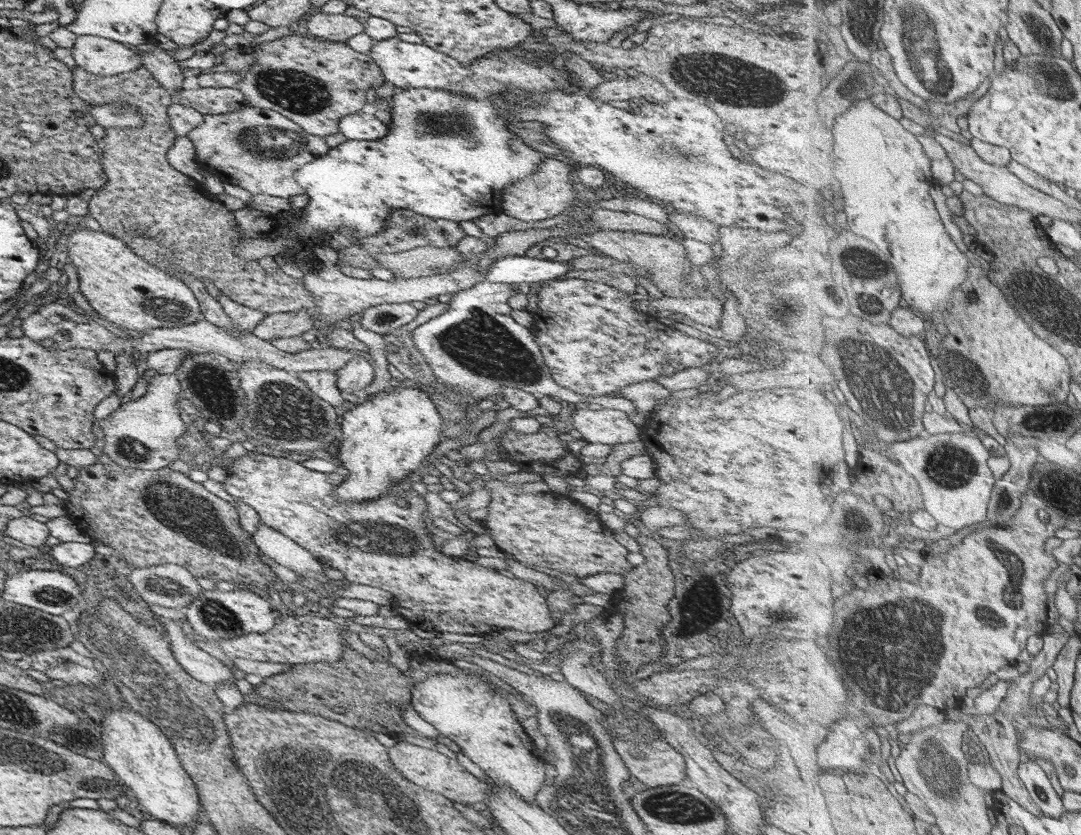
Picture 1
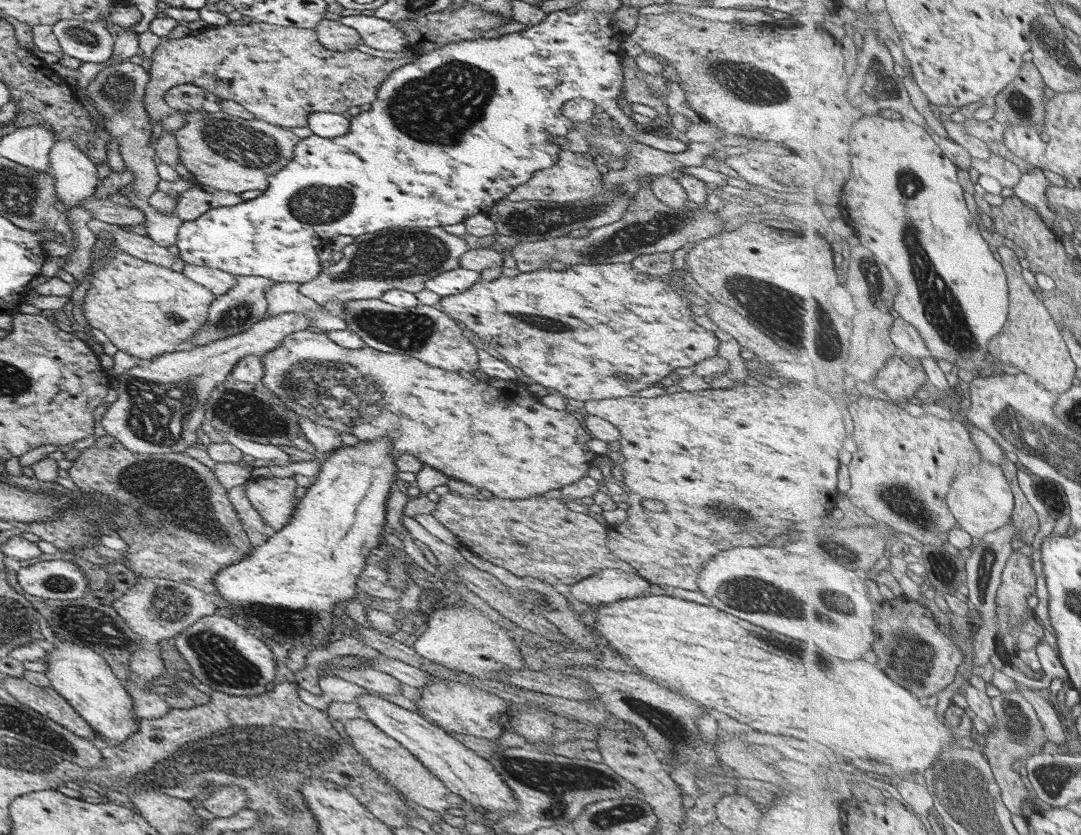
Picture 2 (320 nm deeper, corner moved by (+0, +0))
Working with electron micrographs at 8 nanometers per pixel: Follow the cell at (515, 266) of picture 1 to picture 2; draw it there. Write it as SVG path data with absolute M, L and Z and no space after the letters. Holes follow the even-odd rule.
M457 267L429 278L429 280L424 282L424 288L429 290L429 292L435 292L440 297L459 294L479 280L478 274L479 271Z

